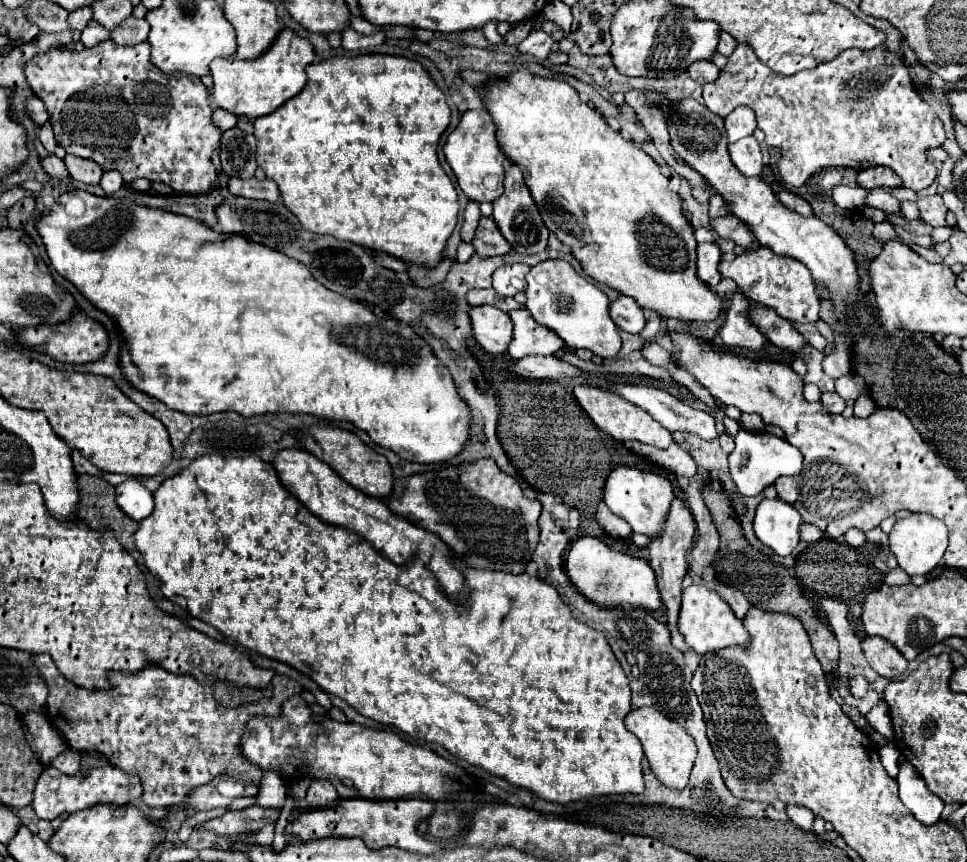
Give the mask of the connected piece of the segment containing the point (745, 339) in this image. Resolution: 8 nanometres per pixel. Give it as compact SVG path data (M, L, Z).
M740 292L734 294L730 310L726 314L726 324L720 328L720 340L726 348L736 350L764 350L766 338L754 330L750 320L746 318L746 310L750 308L750 300L744 298Z

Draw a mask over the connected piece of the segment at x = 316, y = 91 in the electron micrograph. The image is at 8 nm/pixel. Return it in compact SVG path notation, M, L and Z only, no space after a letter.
M362 54L362 56L352 56L352 58L334 56L334 58L328 58L326 62L310 64L306 68L306 74L308 74L308 84L300 94L290 98L272 114L254 120L254 136L258 140L256 162L266 172L266 176L278 184L278 190L288 210L300 220L302 228L308 232L330 234L334 238L348 240L370 250L380 250L406 264L420 264L428 268L438 266L440 260L444 258L442 252L446 248L446 242L458 224L456 188L452 186L450 178L442 170L438 162L438 154L436 154L438 140L450 124L450 108L446 104L444 92L432 82L432 78L428 76L428 72L422 68L420 62L400 58L400 56L388 56L388 54Z

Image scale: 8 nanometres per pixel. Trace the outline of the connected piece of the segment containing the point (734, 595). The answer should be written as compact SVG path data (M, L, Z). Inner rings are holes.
M716 582L716 592L730 604L730 608L734 610L734 614L744 620L748 610L750 610L750 602L744 598L744 594L740 590L734 590L732 586L722 586L720 582Z

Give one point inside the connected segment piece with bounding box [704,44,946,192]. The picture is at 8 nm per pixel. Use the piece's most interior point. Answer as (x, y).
(859, 110)

